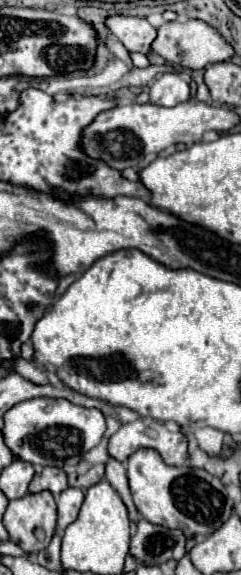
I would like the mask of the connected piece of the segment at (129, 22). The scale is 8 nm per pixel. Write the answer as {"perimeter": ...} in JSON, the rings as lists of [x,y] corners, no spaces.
{"perimeter":[[[113,16],[107,20],[107,28],[123,42],[129,52],[153,52],[151,44],[157,38],[157,30],[145,18]]]}

